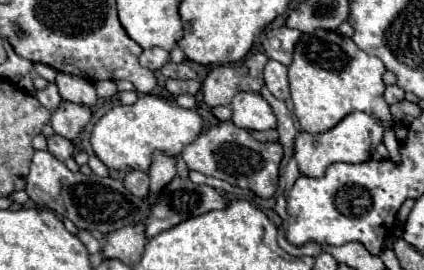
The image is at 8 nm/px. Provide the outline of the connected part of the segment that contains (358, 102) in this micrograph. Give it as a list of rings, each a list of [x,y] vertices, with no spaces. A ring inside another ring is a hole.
[[[322,28],[302,34],[294,48],[294,60],[288,66],[294,114],[302,130],[310,134],[326,132],[334,128],[344,116],[356,110],[366,112],[384,126],[384,146],[392,156],[390,160],[400,162],[396,122],[392,120],[390,106],[384,100],[384,82],[382,82],[384,72],[386,68],[382,60],[360,50],[348,36],[342,36],[332,30],[322,30]]]

